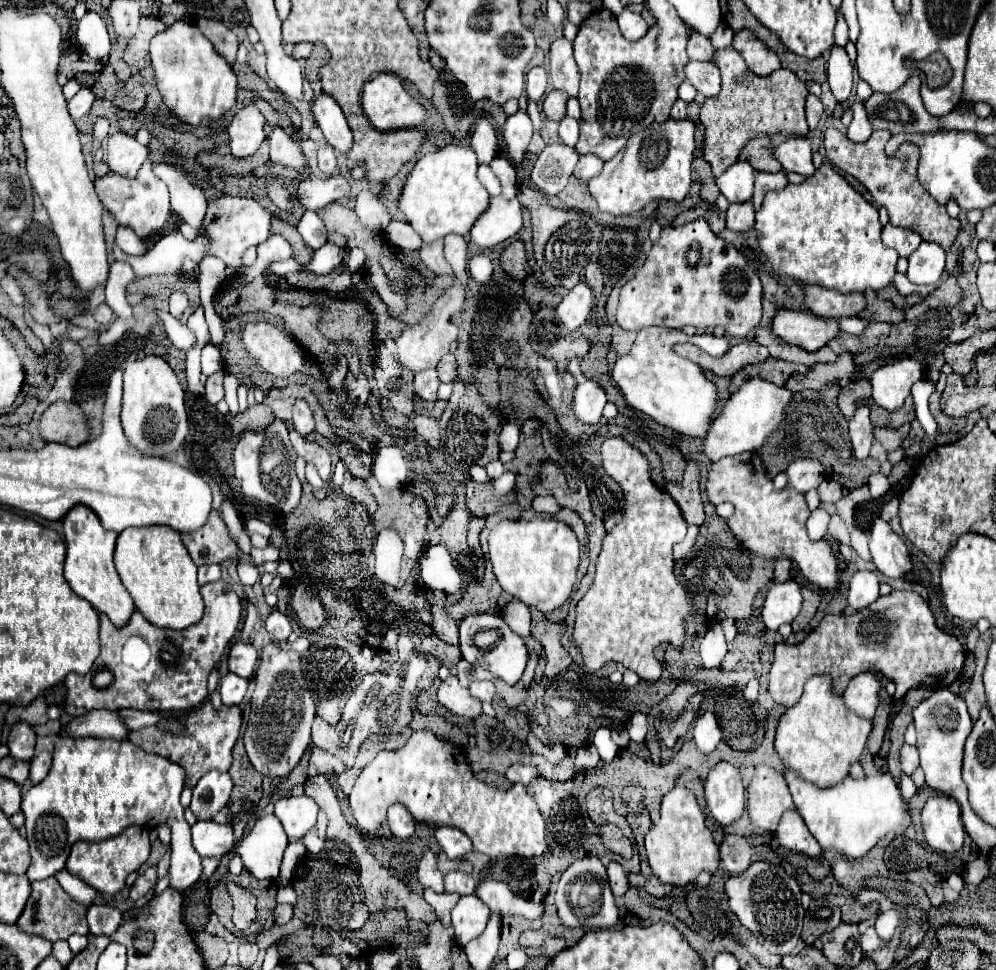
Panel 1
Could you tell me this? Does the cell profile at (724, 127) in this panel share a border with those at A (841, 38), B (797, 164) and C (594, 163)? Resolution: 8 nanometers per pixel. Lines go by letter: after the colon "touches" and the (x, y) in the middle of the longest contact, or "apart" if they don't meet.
A: apart
B: touches (797, 137)
C: apart

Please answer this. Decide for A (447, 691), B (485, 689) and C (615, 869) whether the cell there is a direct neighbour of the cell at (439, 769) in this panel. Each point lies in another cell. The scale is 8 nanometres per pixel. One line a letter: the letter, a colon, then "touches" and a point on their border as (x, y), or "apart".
A: apart
B: apart
C: apart

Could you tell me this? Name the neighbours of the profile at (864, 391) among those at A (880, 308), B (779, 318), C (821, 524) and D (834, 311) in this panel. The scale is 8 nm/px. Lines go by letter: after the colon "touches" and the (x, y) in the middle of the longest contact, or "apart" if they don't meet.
A: apart
B: apart
C: apart
D: apart

